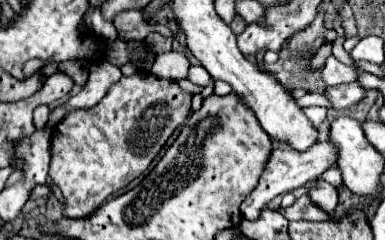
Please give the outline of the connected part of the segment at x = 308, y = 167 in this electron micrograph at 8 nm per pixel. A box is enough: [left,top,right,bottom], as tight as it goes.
[241,141,337,221]

